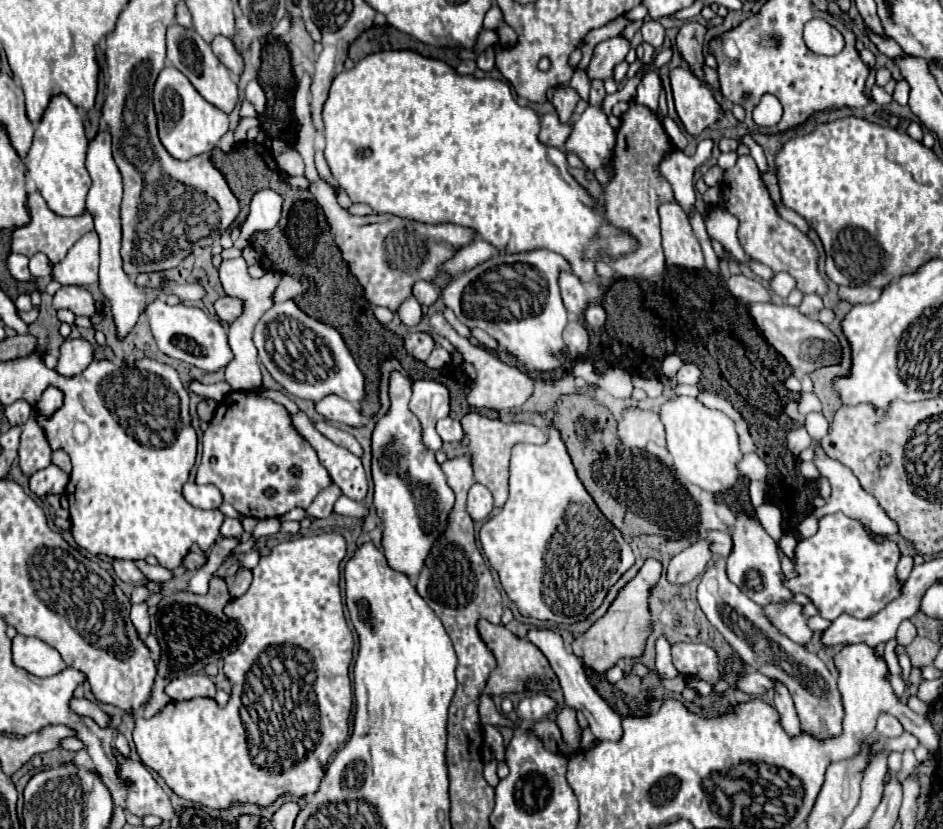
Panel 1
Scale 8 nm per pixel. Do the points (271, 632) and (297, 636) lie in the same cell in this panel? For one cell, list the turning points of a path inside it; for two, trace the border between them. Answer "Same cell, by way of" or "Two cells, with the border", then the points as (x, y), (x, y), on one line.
Same cell, by way of (284, 635)

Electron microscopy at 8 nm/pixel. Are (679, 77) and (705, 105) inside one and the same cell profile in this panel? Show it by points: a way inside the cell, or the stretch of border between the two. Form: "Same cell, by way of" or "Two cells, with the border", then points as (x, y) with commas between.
Same cell, by way of (693, 88)

